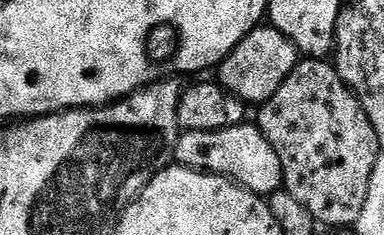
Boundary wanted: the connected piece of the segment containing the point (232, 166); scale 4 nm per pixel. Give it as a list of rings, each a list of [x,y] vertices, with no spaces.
[[[241,124],[221,130],[194,132],[185,130],[176,145],[175,161],[190,170],[202,170],[206,174],[218,174],[242,186],[252,194],[267,196],[284,185],[282,160],[270,145],[270,140],[260,131],[259,125]]]

